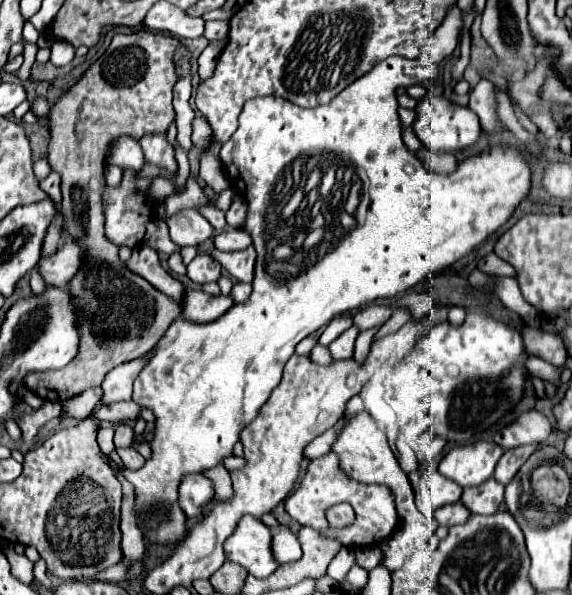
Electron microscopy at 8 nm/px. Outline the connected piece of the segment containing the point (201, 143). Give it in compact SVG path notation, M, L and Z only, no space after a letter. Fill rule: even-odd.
M194 118L194 132L192 132L192 142L198 150L206 150L212 142L212 130L210 124L204 118Z

